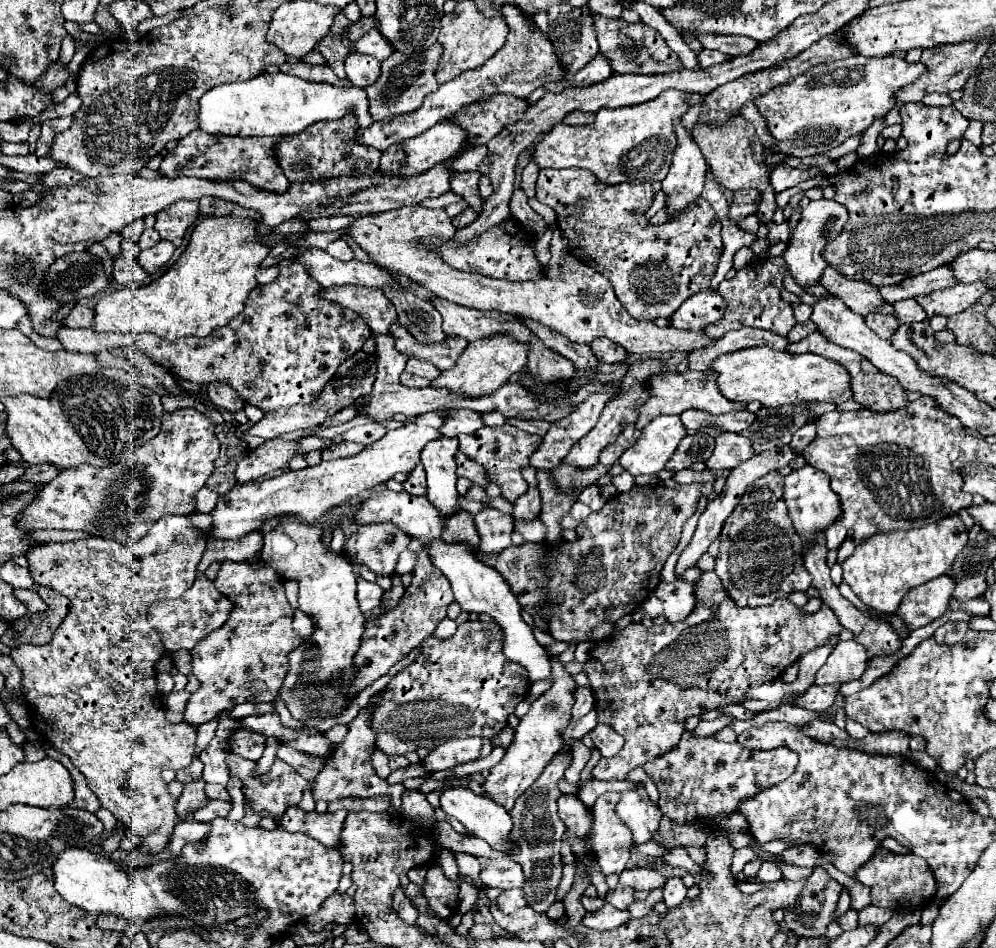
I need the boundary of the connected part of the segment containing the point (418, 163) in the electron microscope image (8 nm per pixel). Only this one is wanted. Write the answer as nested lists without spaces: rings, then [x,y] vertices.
[[[453,112],[451,116],[439,120],[439,124],[435,124],[427,132],[411,140],[403,140],[401,144],[405,152],[401,164],[403,168],[395,176],[399,178],[419,176],[429,168],[433,168],[435,164],[455,158],[465,146],[467,146],[467,130],[459,126]]]

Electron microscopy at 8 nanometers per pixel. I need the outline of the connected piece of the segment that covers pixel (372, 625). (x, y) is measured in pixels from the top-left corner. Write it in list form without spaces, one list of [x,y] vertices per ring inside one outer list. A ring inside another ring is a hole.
[[[427,548],[417,552],[417,564],[413,568],[413,584],[405,590],[403,598],[391,612],[381,614],[375,622],[367,622],[367,632],[363,632],[363,644],[355,654],[355,668],[359,668],[359,676],[355,676],[355,688],[351,688],[351,698],[355,698],[361,690],[365,690],[373,680],[389,674],[389,668],[403,660],[411,650],[419,648],[421,642],[433,634],[439,620],[445,618],[447,606],[455,600],[451,594],[449,580],[435,568],[431,562]]]

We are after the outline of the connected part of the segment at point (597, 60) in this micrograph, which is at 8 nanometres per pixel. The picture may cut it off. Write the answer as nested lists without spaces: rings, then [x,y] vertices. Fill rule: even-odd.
[[[595,56],[583,70],[577,72],[577,76],[573,76],[569,82],[567,80],[561,80],[561,82],[553,82],[553,84],[547,84],[545,88],[549,92],[561,92],[561,90],[567,90],[567,88],[575,88],[575,86],[591,86],[591,84],[597,84],[597,82],[603,82],[611,76],[611,66],[609,66],[609,60],[605,60],[605,56]]]

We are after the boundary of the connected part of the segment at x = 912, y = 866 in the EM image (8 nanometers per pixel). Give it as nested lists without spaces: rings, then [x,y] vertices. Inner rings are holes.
[[[877,848],[875,858],[871,858],[867,864],[863,864],[863,868],[859,868],[859,872],[855,872],[853,878],[871,888],[873,906],[889,908],[889,910],[901,910],[901,908],[905,908],[907,902],[925,904],[937,892],[933,872],[929,870],[927,862],[923,862],[923,858],[919,858],[915,854],[893,854],[885,848]]]

